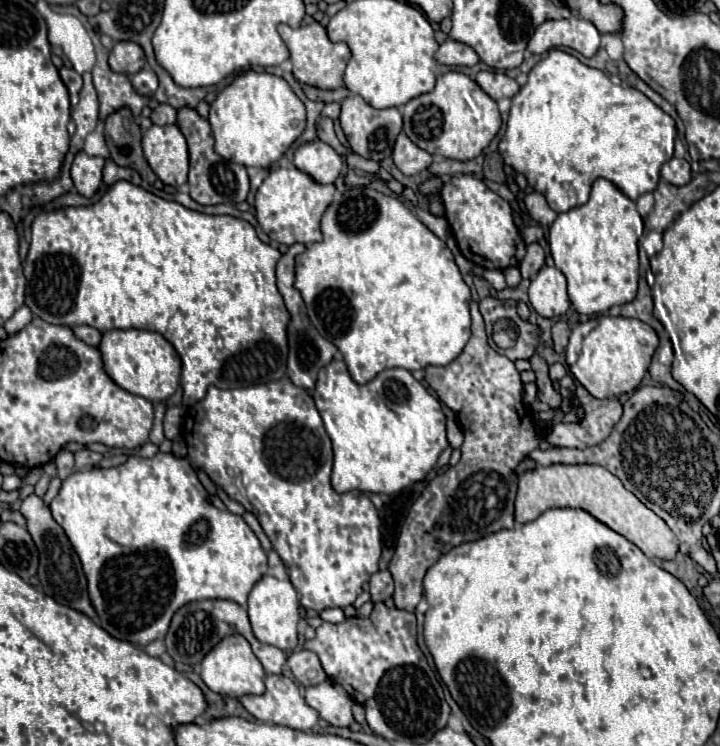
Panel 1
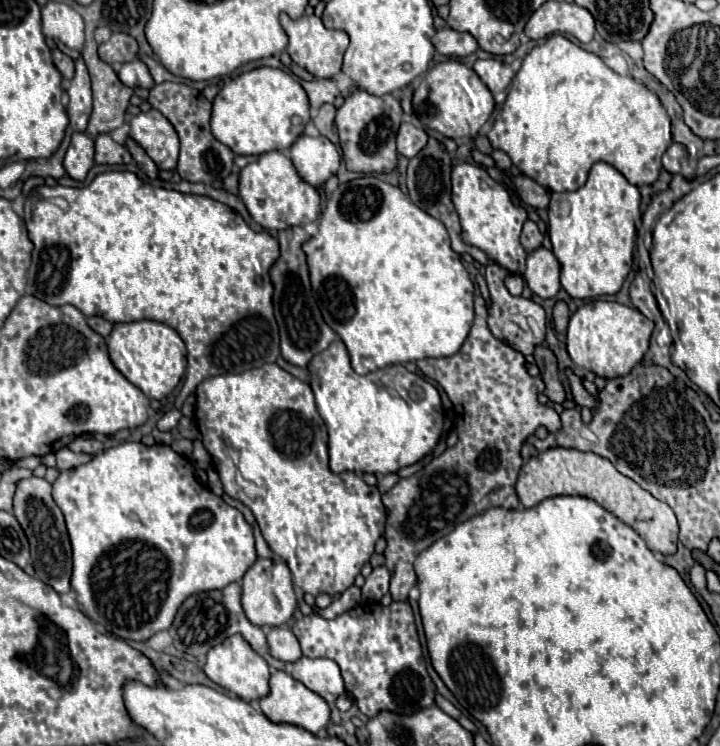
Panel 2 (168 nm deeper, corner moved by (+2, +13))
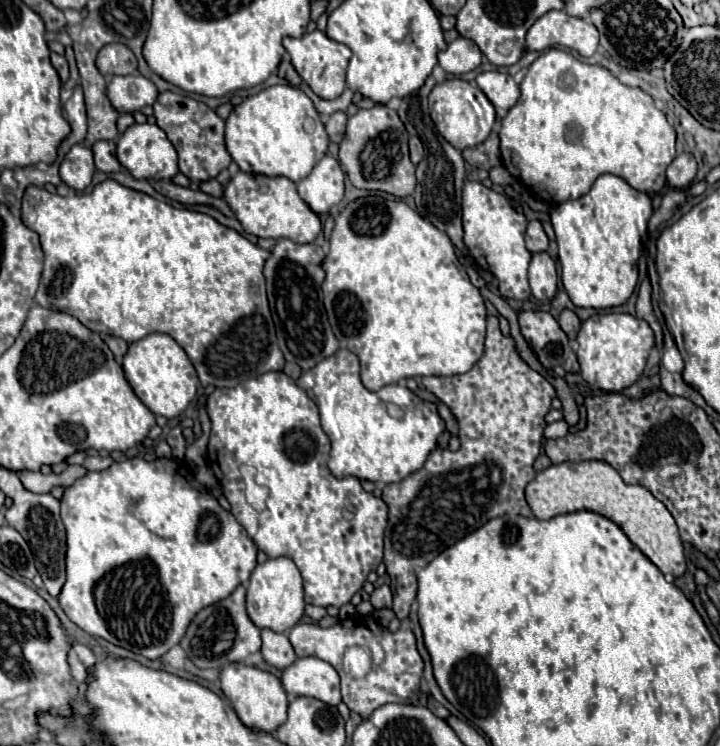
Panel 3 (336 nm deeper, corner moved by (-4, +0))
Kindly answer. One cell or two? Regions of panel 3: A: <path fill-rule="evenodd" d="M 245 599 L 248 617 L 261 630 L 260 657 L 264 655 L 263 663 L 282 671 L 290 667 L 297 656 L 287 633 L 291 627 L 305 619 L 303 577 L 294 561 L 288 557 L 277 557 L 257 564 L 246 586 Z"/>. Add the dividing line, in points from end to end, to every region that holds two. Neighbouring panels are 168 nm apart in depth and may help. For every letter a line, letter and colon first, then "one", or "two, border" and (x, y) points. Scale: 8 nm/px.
A: two, border (260, 629), (269, 628), (286, 634)

